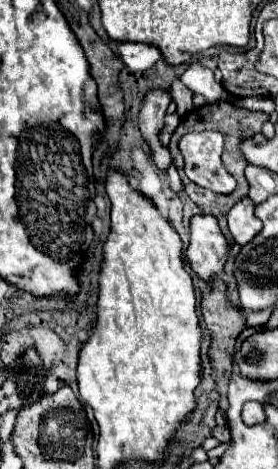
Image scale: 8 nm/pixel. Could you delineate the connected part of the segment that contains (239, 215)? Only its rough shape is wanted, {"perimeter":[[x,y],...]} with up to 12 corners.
{"perimeter":[[249,196],[227,214],[229,230],[241,246],[261,232]]}

